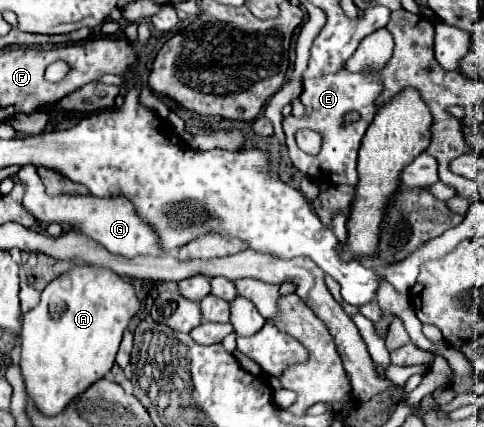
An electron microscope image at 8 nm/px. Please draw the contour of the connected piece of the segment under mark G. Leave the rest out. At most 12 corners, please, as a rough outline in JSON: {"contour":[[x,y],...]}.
{"contour":[[16,174],[24,208],[126,258],[162,256],[158,234],[122,196],[48,196]]}

